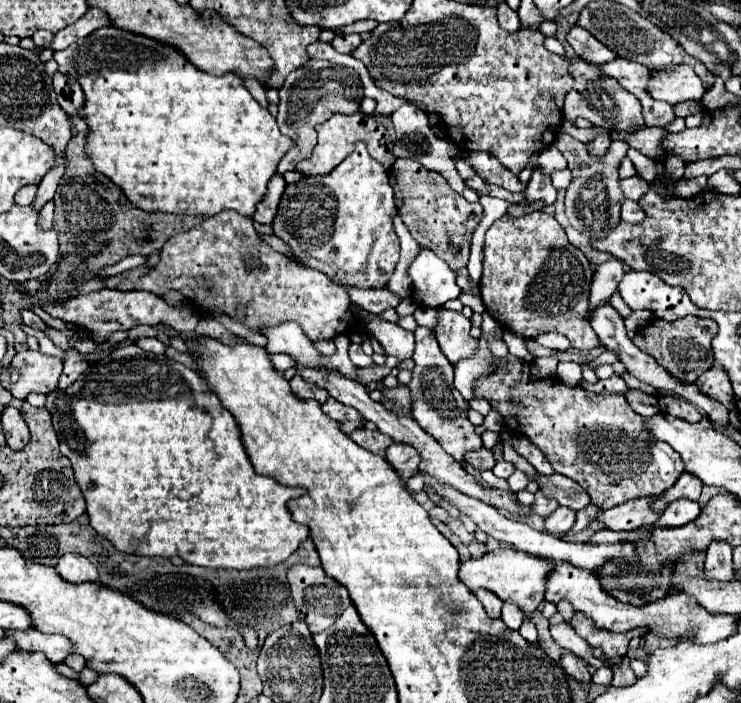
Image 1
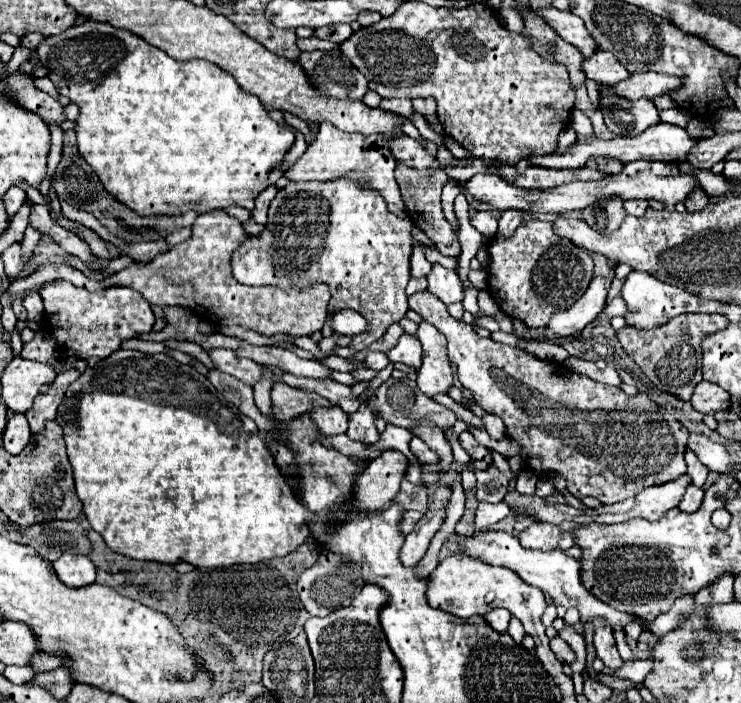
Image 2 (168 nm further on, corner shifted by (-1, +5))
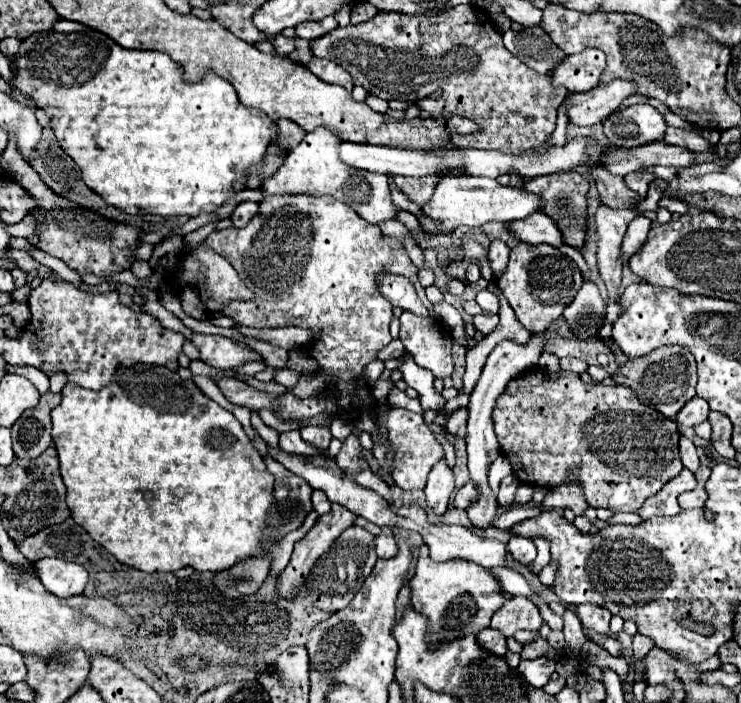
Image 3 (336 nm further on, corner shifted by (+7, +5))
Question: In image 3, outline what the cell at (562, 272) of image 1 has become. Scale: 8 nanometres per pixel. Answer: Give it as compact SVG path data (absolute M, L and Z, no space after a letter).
M519 242L511 250L509 266L503 272L503 276L497 280L497 288L509 300L517 320L529 332L543 332L553 320L561 318L563 308L571 304L581 284L583 284L583 276L571 258L567 258L549 244L531 246L525 242Z

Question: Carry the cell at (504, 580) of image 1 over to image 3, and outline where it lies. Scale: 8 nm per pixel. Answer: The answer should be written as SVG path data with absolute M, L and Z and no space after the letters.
M423 546L419 550L419 562L409 576L409 588L413 610L427 616L429 644L441 644L441 640L455 640L469 634L477 636L481 628L489 626L495 610L507 600L501 584L489 570L465 560L433 562L429 556L423 556Z

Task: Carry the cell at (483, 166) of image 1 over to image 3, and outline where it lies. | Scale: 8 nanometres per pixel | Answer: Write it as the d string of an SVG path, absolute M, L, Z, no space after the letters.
M575 170L553 174L553 176L537 176L533 180L525 180L525 190L533 192L535 196L545 196L545 204L551 204L553 200L559 200L557 206L557 226L561 228L561 236L565 236L565 244L571 248L581 250L585 246L585 234L587 234L587 192L589 192L589 182L577 174Z

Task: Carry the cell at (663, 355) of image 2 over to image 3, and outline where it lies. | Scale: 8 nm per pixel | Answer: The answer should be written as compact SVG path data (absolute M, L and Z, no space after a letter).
M673 344L655 348L651 354L641 356L637 360L627 360L627 364L619 368L617 374L613 374L611 378L615 384L631 388L635 396L641 400L641 404L649 404L657 408L657 412L661 412L663 416L673 418L695 396L697 366L687 348Z

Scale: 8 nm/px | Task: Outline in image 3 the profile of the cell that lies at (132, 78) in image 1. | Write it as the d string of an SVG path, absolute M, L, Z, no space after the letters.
M57 20L51 30L31 34L29 38L25 38L21 42L17 58L11 62L11 66L17 68L17 72L13 72L11 84L17 90L21 90L21 94L31 98L35 102L35 106L45 110L45 114L51 118L51 130L55 132L55 138L57 138L59 146L81 168L83 182L93 192L97 192L107 204L111 204L111 206L115 206L115 208L119 208L119 210L123 210L127 214L159 214L159 216L187 214L187 216L197 216L201 212L215 212L229 198L231 190L235 190L237 186L245 184L245 176L247 176L249 166L257 164L265 156L265 150L267 150L269 142L277 136L277 124L265 112L259 112L259 110L253 110L253 108L245 108L239 102L235 88L227 80L219 78L217 74L207 72L205 78L199 84L183 82L181 66L175 64L167 54L149 52L149 50L127 50L127 48L121 48L109 36L105 36L105 34L85 26L85 24L79 24L79 22Z

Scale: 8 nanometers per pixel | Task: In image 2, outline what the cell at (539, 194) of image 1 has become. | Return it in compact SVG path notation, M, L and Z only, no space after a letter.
M511 208L509 212L503 212L503 214L501 214L501 218L499 218L499 232L501 232L503 236L505 236L505 234L509 234L509 236L511 236L513 228L517 228L525 216L527 216L525 212L515 210L515 208Z

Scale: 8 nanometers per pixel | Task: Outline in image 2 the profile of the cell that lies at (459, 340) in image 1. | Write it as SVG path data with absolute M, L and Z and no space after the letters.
M417 292L409 296L409 308L431 322L447 338L447 356L449 362L457 366L457 378L463 388L471 390L473 398L489 414L499 416L505 422L507 436L517 440L523 448L521 458L525 466L535 474L545 474L557 470L567 480L567 490L577 496L595 496L603 504L615 504L629 496L639 494L647 486L665 484L673 478L685 474L685 444L687 430L677 422L665 408L657 406L647 394L639 392L637 396L627 396L621 388L599 384L587 376L567 370L559 362L539 360L521 348L505 346L477 336L475 328L463 320L453 318L447 312L447 306L433 298L429 292Z

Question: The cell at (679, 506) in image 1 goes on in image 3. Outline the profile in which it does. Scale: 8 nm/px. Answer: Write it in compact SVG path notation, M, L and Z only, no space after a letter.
M695 488L691 492L683 492L679 496L679 506L685 510L685 508L701 508L707 500L707 492L705 488Z

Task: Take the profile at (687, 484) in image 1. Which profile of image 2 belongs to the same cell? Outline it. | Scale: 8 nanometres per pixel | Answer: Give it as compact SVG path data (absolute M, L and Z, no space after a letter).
M691 450L685 452L685 462L687 462L687 476L691 478L691 484L701 488L705 484L705 480L707 480L709 470L697 460L697 456Z

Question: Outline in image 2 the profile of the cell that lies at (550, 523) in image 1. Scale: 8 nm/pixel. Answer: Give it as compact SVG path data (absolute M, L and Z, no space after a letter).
M533 522L519 534L521 544L525 548L535 548L535 550L553 550L557 548L559 538L561 538L561 528L549 522Z

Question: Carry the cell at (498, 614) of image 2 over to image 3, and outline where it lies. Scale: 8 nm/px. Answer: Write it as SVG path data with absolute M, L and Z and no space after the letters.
M485 628L485 630L477 636L477 642L481 644L481 648L485 648L485 652L493 652L495 656L505 656L505 652L507 652L505 636L503 636L499 630Z

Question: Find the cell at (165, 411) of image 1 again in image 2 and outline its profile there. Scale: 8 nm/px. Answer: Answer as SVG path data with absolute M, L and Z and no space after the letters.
M151 356L145 358L131 358L131 360L119 360L113 364L101 362L95 368L87 368L65 392L63 402L57 410L57 424L63 428L63 438L67 442L67 454L73 466L75 474L75 486L77 496L83 500L83 514L87 516L89 524L103 536L105 544L129 558L137 560L155 560L163 564L175 564L179 560L185 560L199 568L221 568L221 566L233 566L233 564L255 564L261 560L277 558L295 552L307 538L309 538L309 526L311 514L301 506L301 502L295 498L289 484L279 476L275 460L267 448L267 444L261 440L261 432L257 430L255 422L245 416L235 404L229 402L213 388L213 384L199 374L195 368L187 364L179 364L171 358L157 358L157 362Z

